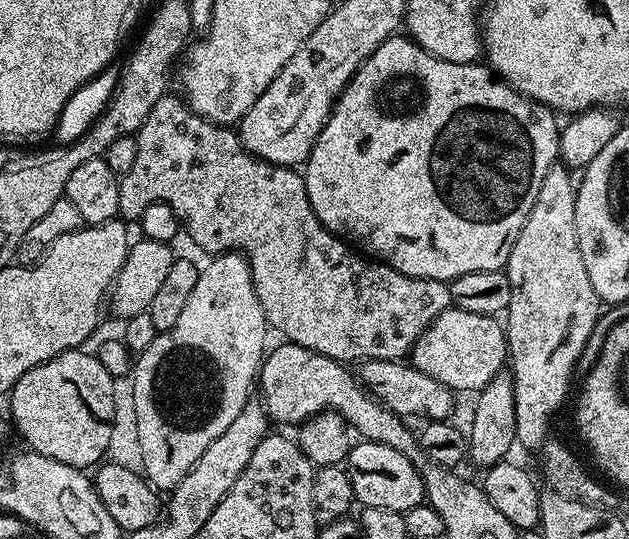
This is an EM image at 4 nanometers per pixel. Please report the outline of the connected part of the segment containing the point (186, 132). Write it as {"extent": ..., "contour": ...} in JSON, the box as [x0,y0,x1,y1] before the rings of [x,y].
{"extent":[119,94,452,362],"contour":[[[174,94],[162,96],[149,110],[149,118],[140,126],[134,135],[137,142],[137,159],[134,160],[132,168],[121,177],[119,182],[119,216],[124,221],[135,222],[143,215],[149,206],[154,204],[164,204],[173,210],[173,214],[178,218],[182,231],[191,235],[191,240],[199,248],[204,248],[210,254],[222,254],[224,252],[237,252],[242,254],[251,267],[251,277],[257,298],[261,302],[261,310],[265,314],[268,325],[275,328],[283,335],[284,341],[305,346],[311,352],[316,352],[322,356],[328,356],[340,362],[356,360],[398,360],[402,361],[410,353],[412,346],[421,338],[421,334],[429,327],[434,320],[441,315],[445,309],[452,307],[451,290],[444,281],[441,280],[418,280],[412,276],[401,274],[393,270],[389,265],[376,262],[374,259],[366,260],[363,256],[358,256],[353,249],[347,245],[346,239],[340,238],[335,233],[329,231],[317,218],[313,206],[309,202],[307,187],[303,181],[303,172],[291,166],[281,164],[271,164],[268,160],[260,160],[251,155],[244,148],[239,140],[238,131],[222,124],[214,124],[211,120],[206,120],[203,116],[197,115],[192,108],[188,108],[182,99],[179,100]]]}

